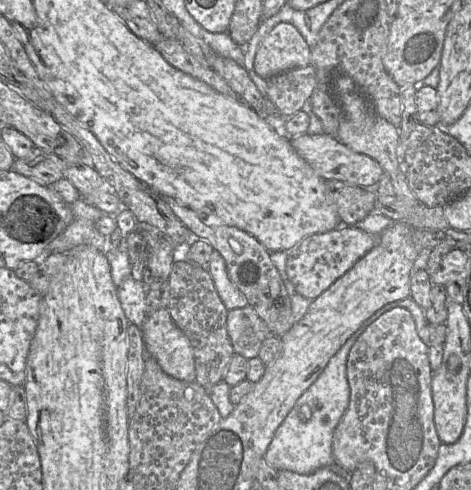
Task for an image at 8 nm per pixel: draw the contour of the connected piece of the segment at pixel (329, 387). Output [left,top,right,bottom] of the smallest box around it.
[264,297,432,474]

